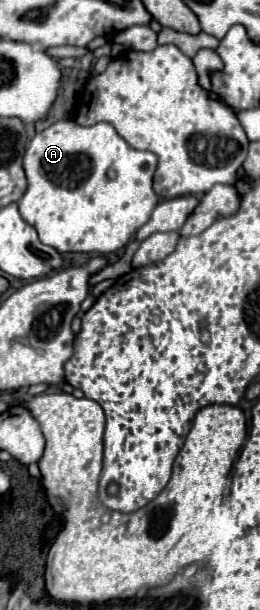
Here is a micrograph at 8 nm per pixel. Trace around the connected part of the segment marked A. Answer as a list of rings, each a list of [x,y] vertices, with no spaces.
[[[61,119],[49,125],[31,139],[23,157],[23,167],[29,185],[19,199],[19,213],[37,229],[39,239],[45,245],[51,245],[61,253],[113,253],[123,249],[137,229],[149,221],[159,203],[151,187],[157,157],[149,151],[129,147],[109,123],[83,127],[71,119]]]

